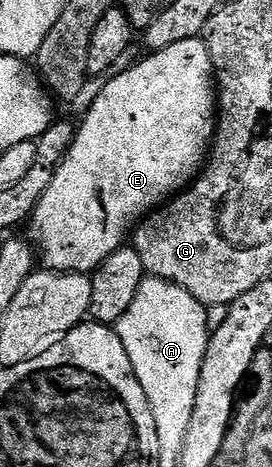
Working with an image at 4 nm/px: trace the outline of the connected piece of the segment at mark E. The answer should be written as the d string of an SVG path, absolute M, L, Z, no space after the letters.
M195 38L176 42L158 52L150 52L147 57L147 60L132 65L127 72L122 72L119 76L111 75L105 81L107 84L99 90L94 105L86 112L86 121L82 125L80 123L77 125L72 146L67 150L62 163L54 171L52 182L48 186L48 190L44 190L44 198L40 198L38 208L34 211L32 240L36 245L36 252L41 263L43 260L46 263L43 265L51 272L90 274L101 268L119 248L127 243L132 229L139 221L149 216L159 206L165 205L171 198L179 195L199 175L200 169L207 163L208 153L211 151L212 141L216 135L216 81L214 70L210 67L210 51L206 49L205 39Z

